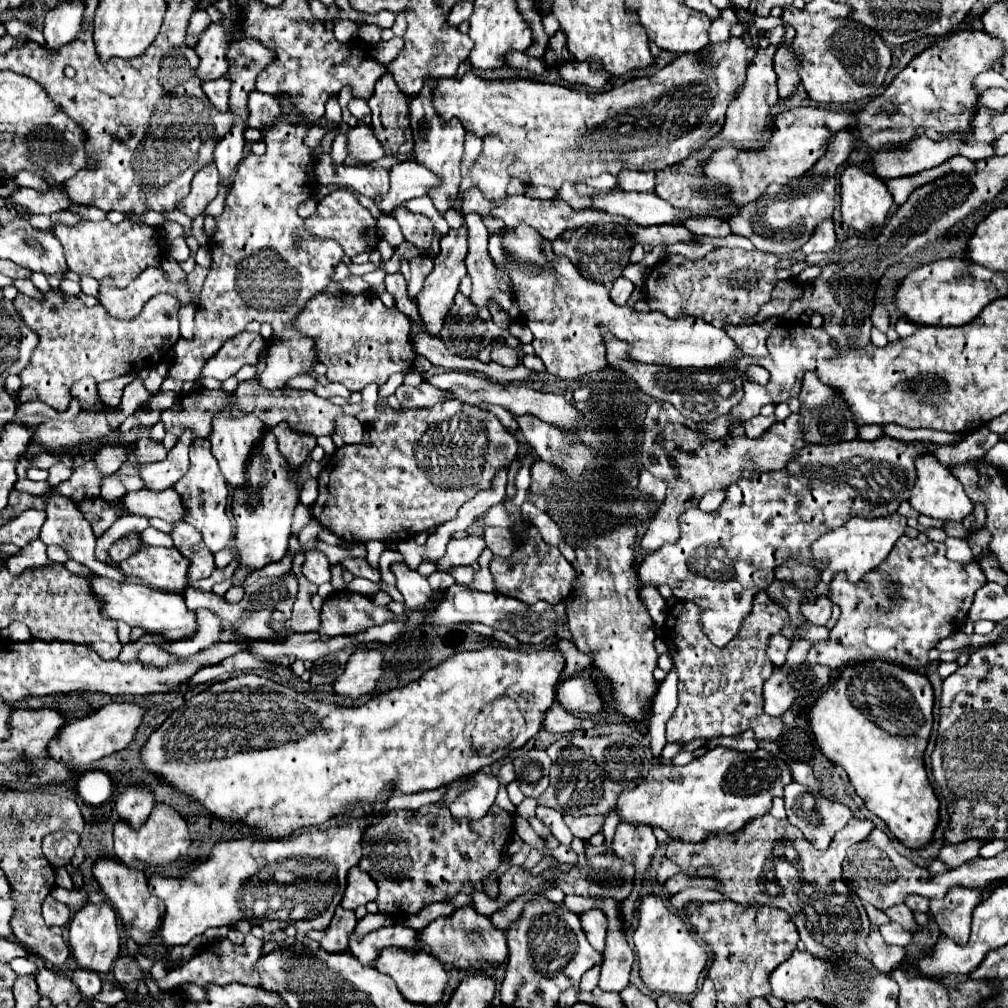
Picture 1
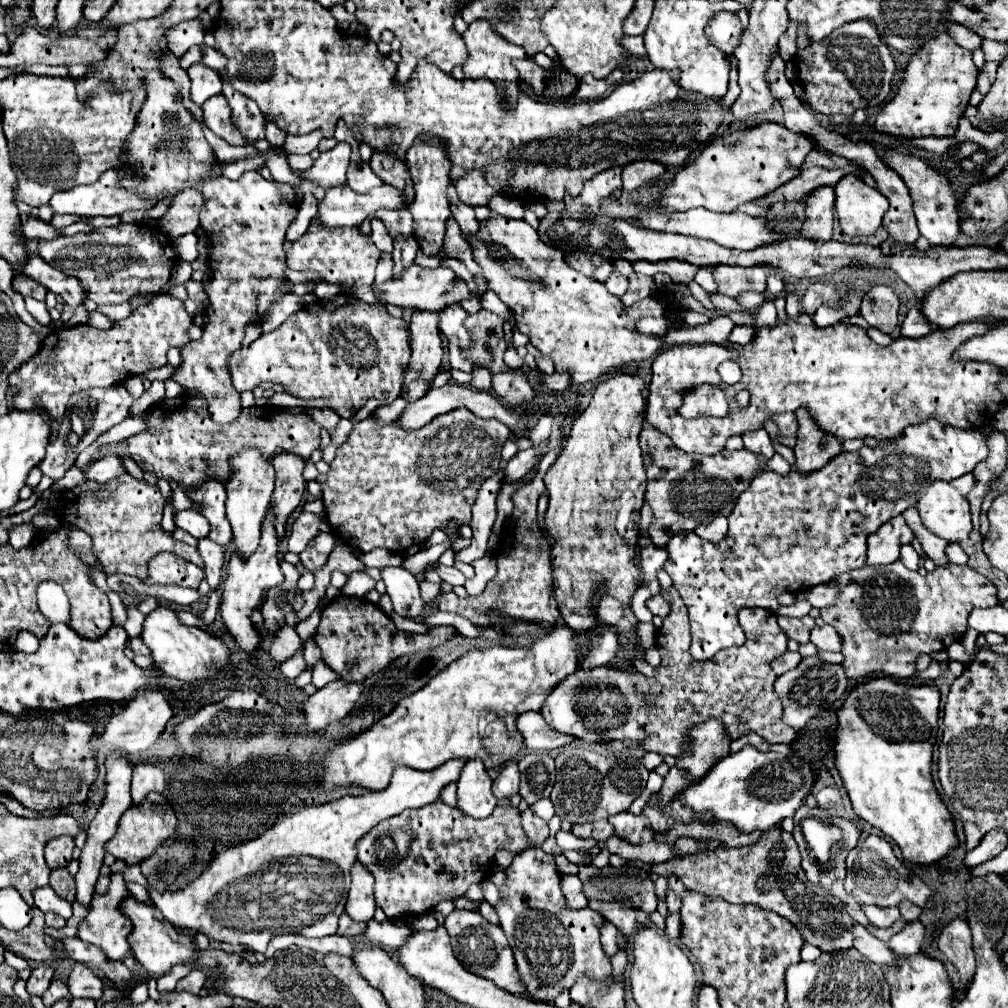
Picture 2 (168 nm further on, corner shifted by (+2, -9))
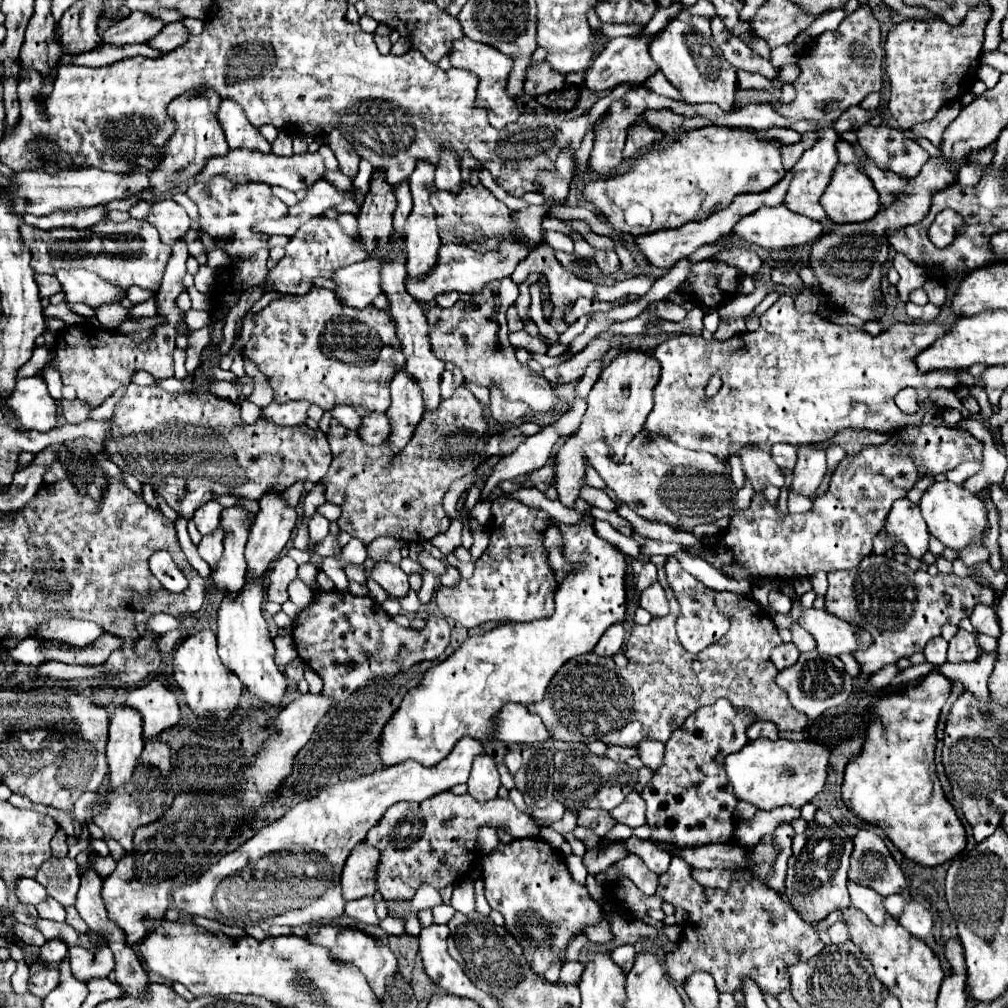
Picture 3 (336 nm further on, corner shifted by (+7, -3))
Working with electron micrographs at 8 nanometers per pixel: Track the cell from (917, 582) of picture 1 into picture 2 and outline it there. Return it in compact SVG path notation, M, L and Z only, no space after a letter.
M901 560L887 566L863 566L855 572L845 572L839 576L839 596L835 604L821 608L821 620L825 624L833 624L833 628L843 636L845 656L843 666L847 676L853 680L871 680L871 678L893 678L907 680L915 670L915 658L919 654L931 654L939 650L947 650L953 642L961 640L967 632L967 616L973 608L985 606L991 608L999 604L995 586L977 570L969 566L943 566L935 568L935 572L921 576L919 572L911 572L903 566Z

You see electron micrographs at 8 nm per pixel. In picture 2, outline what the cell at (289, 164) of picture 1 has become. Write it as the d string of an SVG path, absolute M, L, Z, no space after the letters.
M243 174L239 180L231 182L225 176L219 178L207 178L201 186L201 192L205 196L205 204L201 208L201 226L205 234L211 240L211 252L209 252L209 266L211 266L211 282L207 284L207 316L209 324L203 328L203 338L197 342L189 342L181 348L183 362L173 376L185 390L199 390L203 398L209 404L211 418L219 424L228 424L235 421L241 413L241 401L239 393L231 384L229 376L229 356L241 348L243 330L249 322L261 320L267 310L289 290L291 282L283 278L285 270L285 232L293 218L297 216L297 206L289 204L285 198L279 196L275 182L265 180L261 174Z

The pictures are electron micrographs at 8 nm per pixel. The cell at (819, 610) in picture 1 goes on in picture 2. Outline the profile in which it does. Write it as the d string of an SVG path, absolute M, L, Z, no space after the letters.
M815 626L811 630L811 642L819 650L827 650L827 652L841 652L841 644L843 644L841 636L831 626Z

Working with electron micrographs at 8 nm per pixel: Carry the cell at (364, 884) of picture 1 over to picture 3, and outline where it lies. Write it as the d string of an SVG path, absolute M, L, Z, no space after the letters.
M358 844L352 854L348 856L344 870L342 870L342 894L344 900L358 900L372 896L376 886L374 886L374 876L372 868L378 862L378 850L366 844Z

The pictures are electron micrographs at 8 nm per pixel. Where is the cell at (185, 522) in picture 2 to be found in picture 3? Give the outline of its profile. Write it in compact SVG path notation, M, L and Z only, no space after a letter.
M214 500L206 502L204 506L200 506L196 512L194 512L194 524L198 526L198 532L200 534L210 534L218 528L218 522L220 522L220 512L222 512L222 506Z

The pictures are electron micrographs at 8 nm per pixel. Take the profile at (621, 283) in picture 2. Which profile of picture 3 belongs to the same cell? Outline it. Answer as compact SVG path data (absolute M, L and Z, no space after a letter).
M598 250L596 256L594 256L594 262L598 266L598 270L602 272L602 276L608 276L612 272L618 270L618 256L616 252L604 252L604 250Z

